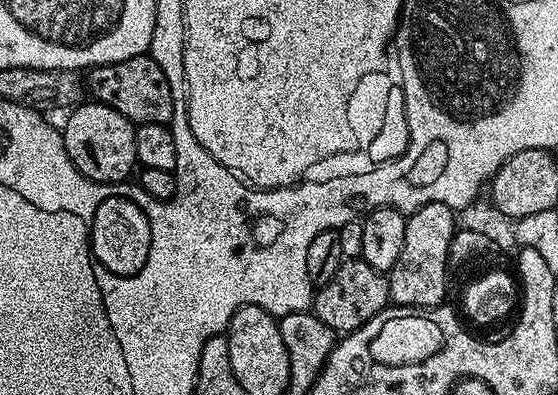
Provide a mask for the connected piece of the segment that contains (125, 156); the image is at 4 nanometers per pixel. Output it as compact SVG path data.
M79 103L70 112L72 114L67 118L66 125L61 125L62 141L64 150L68 150L68 158L72 158L80 174L84 174L96 184L121 184L129 181L138 164L134 133L136 125L124 118L120 110L112 110L112 106L89 103Z

